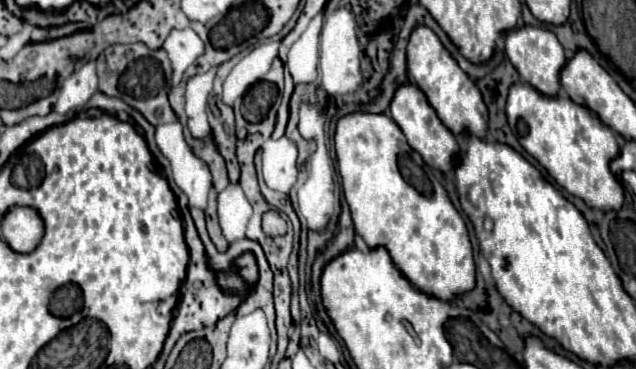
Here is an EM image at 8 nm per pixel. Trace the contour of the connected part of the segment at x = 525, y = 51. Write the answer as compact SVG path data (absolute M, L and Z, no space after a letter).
M522 24L504 34L504 48L506 48L508 60L514 64L514 68L518 70L518 74L524 82L534 86L544 96L558 94L558 90L560 90L558 72L562 70L562 64L566 64L566 56L564 56L564 48L558 42L558 38L554 36L554 32L540 28L540 26Z

